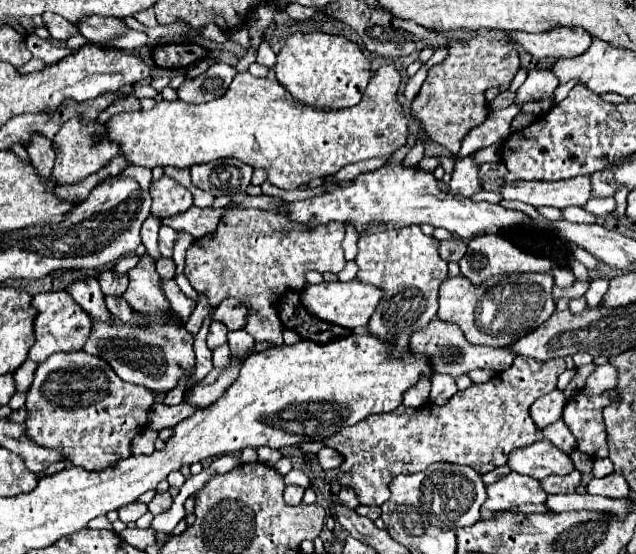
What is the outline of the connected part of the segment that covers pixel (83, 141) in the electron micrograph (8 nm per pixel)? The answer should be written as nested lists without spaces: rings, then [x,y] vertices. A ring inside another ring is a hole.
[[[80,118],[68,120],[56,134],[54,138],[54,150],[56,150],[56,164],[52,170],[52,176],[58,186],[68,186],[68,184],[78,184],[90,174],[102,170],[108,166],[108,162],[118,156],[118,146],[114,142],[90,142],[90,134],[98,130],[98,122],[90,122],[86,126],[80,124]]]

